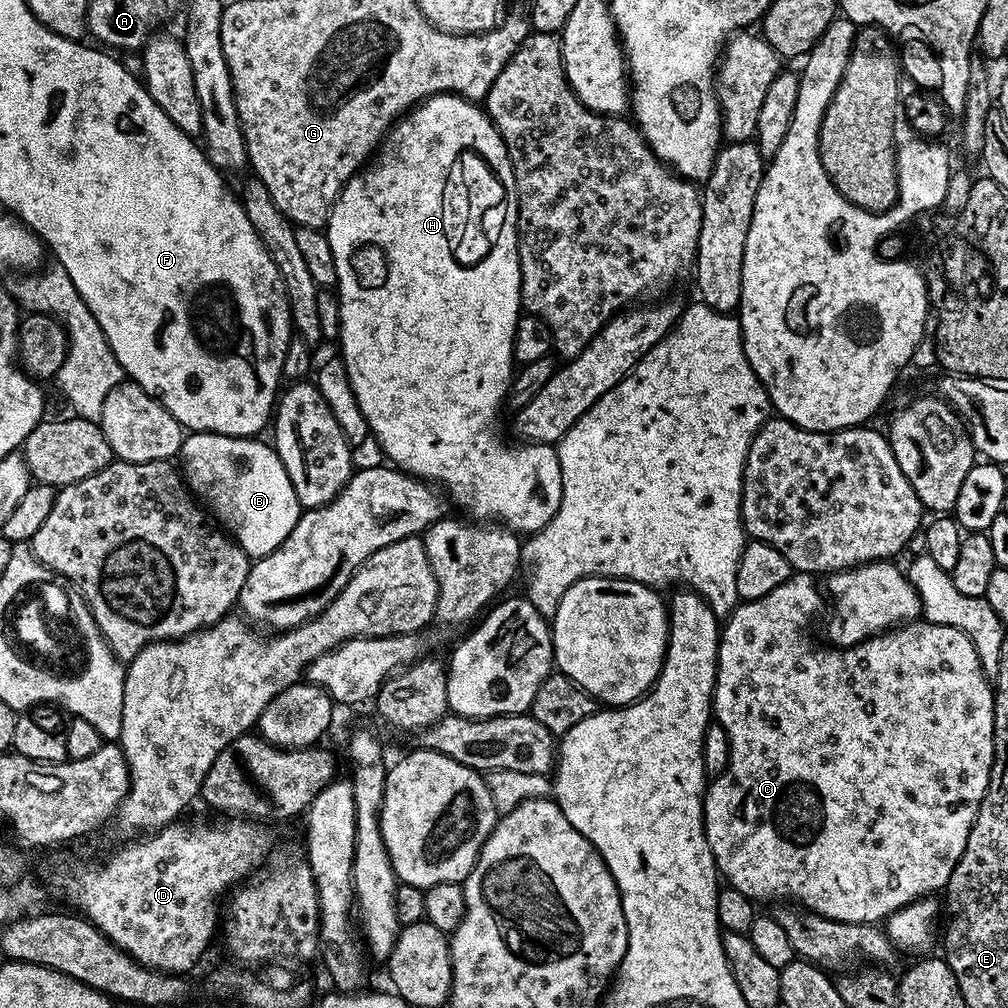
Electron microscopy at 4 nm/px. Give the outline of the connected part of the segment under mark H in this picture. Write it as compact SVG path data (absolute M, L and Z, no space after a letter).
M445 94L443 96L429 96L427 100L416 105L403 118L393 123L386 139L381 143L378 149L379 155L384 155L381 160L373 159L363 170L351 176L348 184L341 190L340 197L332 206L332 212L328 216L326 225L326 235L330 242L330 250L334 254L334 266L338 266L338 299L340 301L340 334L338 345L340 344L339 355L342 357L346 374L349 378L349 384L352 387L354 398L361 408L362 414L368 423L370 435L377 440L383 455L395 467L402 472L407 472L409 476L417 476L420 480L427 480L433 485L445 488L443 491L476 522L495 522L497 525L510 528L517 534L535 534L541 532L549 522L554 518L558 506L562 502L562 466L558 462L558 454L555 447L551 444L530 444L527 442L518 442L513 447L510 444L504 444L504 440L496 431L500 428L500 408L505 403L505 396L508 393L508 387L512 382L514 375L514 361L512 358L512 339L516 333L516 324L522 315L522 305L520 302L520 255L516 249L516 215L518 206L516 205L516 183L514 182L514 170L508 157L506 146L498 134L498 130L492 125L492 119L488 117L487 111L479 103L471 100L463 100L460 96Z

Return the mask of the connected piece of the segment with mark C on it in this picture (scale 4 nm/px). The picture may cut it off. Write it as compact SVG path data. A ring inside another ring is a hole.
M796 572L796 573L795 573L795 574L793 574L793 575L791 575L791 576L789 576L789 577L788 577L788 579L787 579L787 580L783 580L783 581L782 581L782 582L781 582L781 583L780 583L780 584L779 584L779 585L778 585L778 586L774 586L774 590L770 590L770 591L769 591L769 592L767 592L767 593L766 593L766 594L762 594L762 595L761 595L761 596L757 596L757 597L755 597L755 598L748 598L748 599L745 599L745 600L744 600L744 601L743 601L743 602L741 602L741 603L739 603L739 604L737 604L737 605L736 605L736 608L735 608L735 609L734 609L734 610L733 610L733 611L732 611L732 615L731 615L731 616L729 616L729 617L727 617L727 619L725 619L725 620L724 620L724 621L723 621L723 624L722 624L722 631L721 631L721 632L720 632L720 633L719 633L719 638L720 638L720 649L719 649L719 650L718 650L718 658L717 658L717 659L716 659L716 689L715 689L715 690L713 690L713 692L712 692L712 710L713 710L713 713L714 713L714 720L715 720L715 723L717 723L717 724L720 724L720 725L721 725L721 726L722 726L722 727L724 727L724 729L725 729L725 730L726 730L726 734L727 734L727 735L728 735L728 737L729 737L729 738L730 738L730 762L729 762L729 763L728 763L728 765L727 765L727 766L726 766L726 770L725 770L725 771L724 771L724 772L723 772L723 774L721 774L721 775L720 775L720 776L717 776L717 777L715 777L715 779L713 779L713 780L712 780L712 781L711 781L711 783L709 783L709 784L708 784L708 785L707 785L707 788L706 788L706 791L705 791L705 793L704 793L704 829L705 829L705 830L706 830L706 838L707 838L707 839L708 839L708 841L709 841L709 842L710 842L710 850L711 850L711 851L712 851L712 853L713 853L713 854L714 854L714 858L715 858L715 859L716 859L716 870L717 870L717 873L719 873L719 875L720 875L720 876L721 876L721 877L723 877L723 879L724 879L724 876L725 876L725 878L726 878L726 879L728 879L728 880L725 880L725 881L726 881L726 884L727 884L727 887L730 887L730 888L733 888L733 889L734 889L734 890L742 890L742 894L746 894L746 895L747 895L747 896L748 896L748 897L749 897L749 898L751 898L751 899L752 899L752 900L753 900L753 902L761 902L761 901L760 901L760 900L780 900L780 901L776 901L776 902L795 902L795 903L796 903L796 904L797 904L797 905L799 905L799 907L801 907L801 908L803 908L803 909L805 909L805 910L807 910L807 911L809 911L809 912L816 912L816 913L818 913L818 915L819 915L819 916L825 916L825 917L826 917L826 918L830 918L830 919L831 919L831 920L837 920L837 921L838 921L838 922L846 922L846 923L847 923L847 924L876 924L876 923L877 923L877 922L884 922L884 921L887 921L887 919L888 919L888 917L889 917L889 916L892 916L892 915L893 915L893 914L895 914L895 912L896 912L896 911L898 911L898 909L899 909L899 908L904 908L904 907L906 907L906 905L907 905L907 904L909 904L909 903L910 903L910 902L914 902L914 901L915 901L915 900L922 900L922 899L925 899L925 898L928 898L928 897L931 897L931 896L932 896L932 895L933 895L933 894L936 894L936 893L939 893L939 892L940 892L940 891L941 891L941 889L943 889L943 888L944 888L944 887L945 887L945 885L947 885L947 882L948 882L948 879L949 879L949 878L950 878L950 874L951 874L951 873L952 873L952 871L953 871L953 870L954 870L954 866L955 866L955 865L956 865L956 864L957 864L957 862L958 862L958 861L960 861L960 859L961 859L961 858L962 858L962 854L963 854L963 853L964 853L964 851L965 851L965 850L966 850L966 838L970 838L970 830L971 830L971 829L972 829L972 827L973 827L973 826L974 826L974 822L975 822L975 821L976 821L976 815L977 815L977 814L978 814L978 810L979 810L979 809L980 809L980 803L981 803L981 802L982 802L982 798L983 798L983 797L984 797L984 795L985 795L985 794L986 794L986 790L987 790L987 789L988 789L988 783L989 783L989 782L990 782L990 774L991 774L991 773L992 773L992 763L993 763L993 762L994 762L994 702L995 702L995 701L996 701L996 698L995 698L995 695L994 695L994 688L993 688L993 685L992 685L992 684L991 684L991 683L990 683L990 680L989 680L989 677L987 677L987 676L985 676L985 674L984 674L984 671L983 671L983 670L982 670L982 666L981 666L981 665L980 665L980 659L979 659L979 658L978 658L978 654L977 654L977 653L976 653L976 651L975 651L975 650L974 650L974 642L970 642L970 638L969 638L969 637L968 637L968 636L967 636L967 634L966 634L966 633L964 633L964 632L963 632L963 631L962 631L962 630L958 630L958 629L957 629L957 628L955 628L955 627L954 627L954 626L942 626L942 625L941 625L941 624L931 624L931 622L930 622L930 621L929 621L929 620L926 620L926 619L923 619L923 618L917 618L917 619L915 619L915 620L913 620L913 621L912 621L912 623L910 623L910 624L901 624L901 625L899 625L899 626L897 626L897 627L895 627L895 628L890 628L890 629L888 629L888 631L886 631L886 632L882 632L882 633L880 633L880 635L879 635L879 636L871 636L871 638L869 638L869 640L863 640L863 642L861 642L861 643L860 643L860 644L856 644L856 645L854 645L854 646L853 646L853 647L852 647L852 648L833 648L833 647L831 647L831 646L823 646L823 647L824 647L824 648L815 648L815 646L814 646L814 645L812 645L812 640L811 640L811 638L810 638L810 637L808 637L808 623L810 623L810 622L811 622L811 620L812 620L812 615L814 615L814 614L815 614L815 612L816 612L816 611L818 611L818 610L819 610L819 608L820 608L820 592L821 592L821 596L822 596L822 588L821 588L821 585L820 585L820 588L819 588L819 586L818 586L818 585L816 585L816 584L815 584L815 582L814 582L814 581L812 581L812 580L815 580L815 579L814 579L814 576L813 576L813 573L811 573L811 572Z

